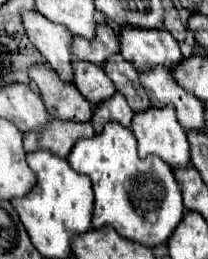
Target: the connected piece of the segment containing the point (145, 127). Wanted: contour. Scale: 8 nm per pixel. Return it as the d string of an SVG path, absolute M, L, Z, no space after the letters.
M170 105L162 109L150 107L146 113L136 113L132 121L132 133L138 139L140 157L156 155L172 169L190 165L188 139Z

